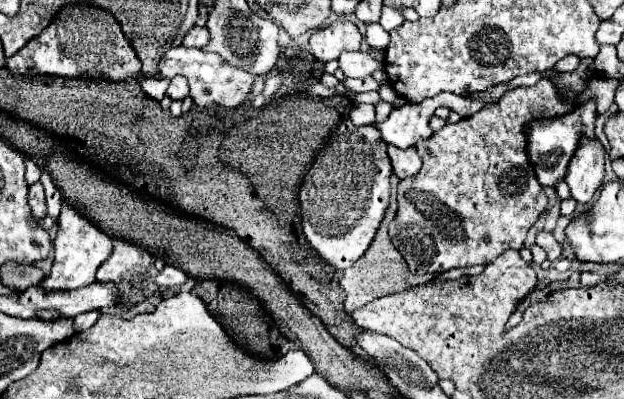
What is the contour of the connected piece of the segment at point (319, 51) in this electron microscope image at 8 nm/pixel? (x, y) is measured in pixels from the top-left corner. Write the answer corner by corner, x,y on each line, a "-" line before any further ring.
337,19
323,29
315,29
309,45
311,45
311,55
327,63
339,59
341,51
357,51
361,45
361,33
355,23

